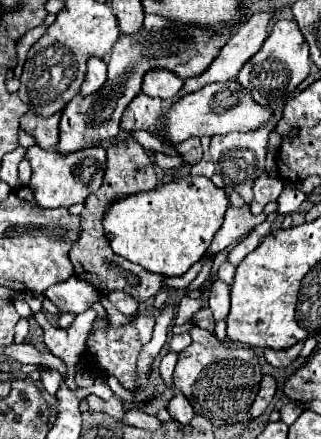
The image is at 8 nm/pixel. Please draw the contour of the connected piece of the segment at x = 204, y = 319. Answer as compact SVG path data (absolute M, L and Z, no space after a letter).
M204 307L200 309L194 316L193 316L193 323L198 325L199 327L208 330L209 332L213 333L215 328L215 320L213 318L212 312L208 307Z

